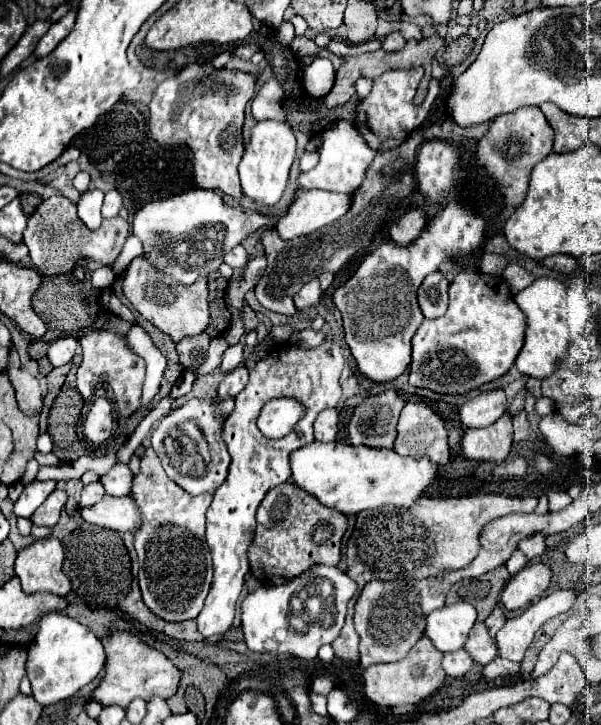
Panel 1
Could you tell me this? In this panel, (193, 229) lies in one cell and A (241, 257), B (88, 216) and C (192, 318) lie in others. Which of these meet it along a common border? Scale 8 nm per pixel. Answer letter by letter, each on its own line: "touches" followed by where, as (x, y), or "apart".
A: touches (229, 251)
B: apart
C: touches (170, 276)

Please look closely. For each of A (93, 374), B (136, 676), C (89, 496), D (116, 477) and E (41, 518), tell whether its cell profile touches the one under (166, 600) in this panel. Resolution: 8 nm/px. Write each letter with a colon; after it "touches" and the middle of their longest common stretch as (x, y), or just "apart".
A: apart
B: apart
C: apart
D: touches (132, 485)
E: apart

